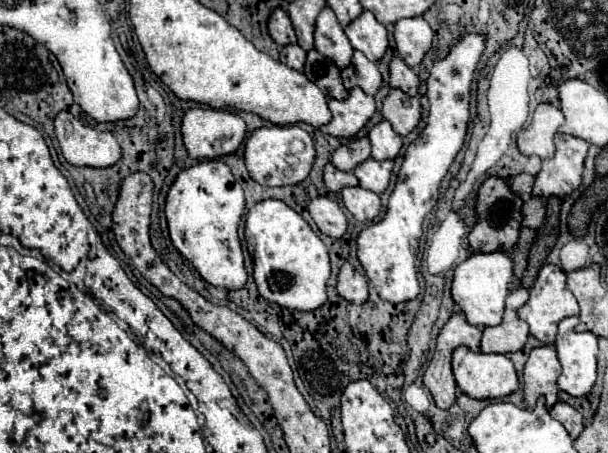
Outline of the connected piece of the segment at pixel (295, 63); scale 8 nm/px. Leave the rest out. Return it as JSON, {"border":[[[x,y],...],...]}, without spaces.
{"border":[[[294,44],[294,46],[284,46],[282,52],[280,52],[280,62],[290,66],[292,70],[298,70],[302,72],[304,70],[304,62],[306,62],[306,52]]]}

